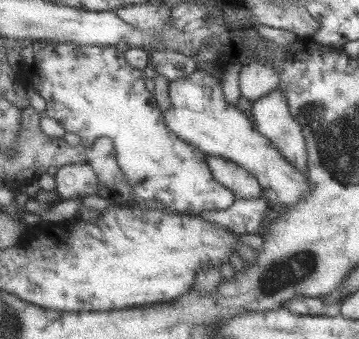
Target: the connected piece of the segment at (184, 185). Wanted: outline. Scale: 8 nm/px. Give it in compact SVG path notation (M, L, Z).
M45 40L23 46L20 51L23 62L35 67L34 87L48 103L48 109L44 113L46 116L59 121L66 132L79 135L89 147L101 137L109 137L115 141L120 165L135 189L132 198L135 206L159 200L174 211L200 214L207 210L225 211L238 201L235 190L228 189L214 178L208 156L199 147L171 132L156 94L147 89L145 71L131 65L127 54L119 47L84 46Z

